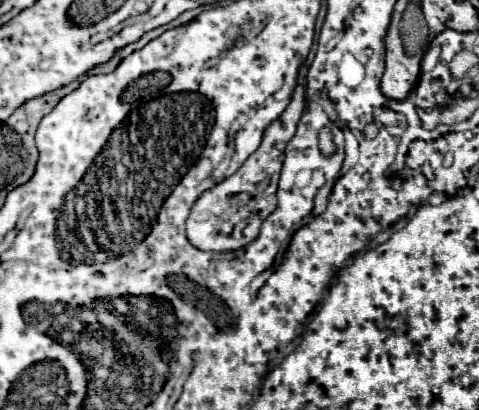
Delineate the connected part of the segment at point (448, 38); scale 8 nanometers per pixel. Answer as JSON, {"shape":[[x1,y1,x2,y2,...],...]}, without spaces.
{"shape":[[446,29,435,38,435,43,439,44,440,47,443,47,443,56,446,55,446,62,449,62,453,56,453,53,456,53,463,47,461,43,461,35,463,33,457,32,453,29]]}

